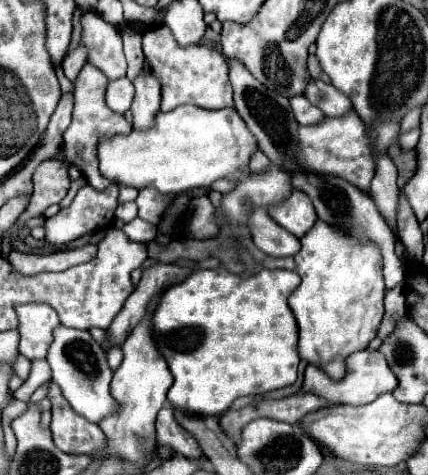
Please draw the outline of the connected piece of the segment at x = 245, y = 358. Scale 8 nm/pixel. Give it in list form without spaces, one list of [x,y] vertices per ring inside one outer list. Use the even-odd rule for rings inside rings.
[[[224,267],[218,269],[200,269],[194,271],[186,281],[182,281],[180,285],[174,285],[170,289],[164,291],[162,299],[158,301],[156,309],[152,311],[150,323],[152,323],[152,333],[154,333],[154,343],[158,347],[158,351],[164,355],[168,369],[174,375],[174,385],[168,391],[168,403],[172,405],[172,409],[178,411],[186,411],[188,415],[216,415],[226,411],[234,399],[238,397],[246,397],[246,395],[264,395],[270,393],[274,389],[284,389],[296,383],[298,379],[298,365],[300,365],[300,357],[298,357],[298,323],[294,319],[294,313],[288,305],[288,295],[300,285],[300,277],[296,271],[284,271],[284,269],[262,269],[256,275],[250,275],[248,279],[242,279],[240,275],[234,275],[230,271],[226,271]]]

